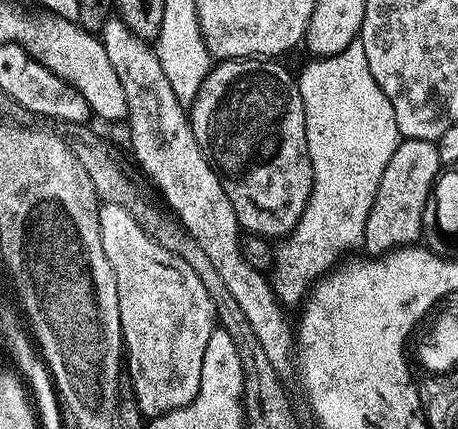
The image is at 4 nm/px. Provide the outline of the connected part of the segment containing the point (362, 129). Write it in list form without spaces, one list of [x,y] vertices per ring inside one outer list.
[[[356,38],[341,54],[312,59],[312,64],[305,65],[303,73],[297,76],[301,102],[305,106],[305,138],[313,166],[313,190],[297,226],[280,243],[284,244],[274,249],[269,279],[272,291],[283,306],[302,305],[315,281],[325,276],[350,248],[358,249],[362,245],[365,222],[381,186],[381,174],[385,174],[385,166],[389,166],[389,158],[393,158],[393,150],[397,150],[401,139],[393,102],[385,98],[381,86],[377,86],[377,78],[369,71],[366,49],[362,39]]]

